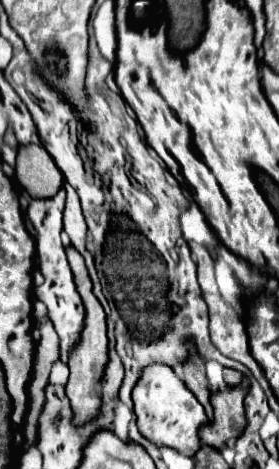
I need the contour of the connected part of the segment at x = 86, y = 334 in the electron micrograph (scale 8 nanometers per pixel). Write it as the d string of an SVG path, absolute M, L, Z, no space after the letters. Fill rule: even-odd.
M72 246L66 250L66 254L68 254L70 268L72 268L72 272L74 272L76 288L78 288L78 292L80 292L82 302L84 302L84 308L86 308L86 326L84 326L84 330L82 330L82 338L80 338L78 346L74 348L74 352L72 352L72 356L70 356L70 362L68 362L70 380L68 380L68 386L66 386L66 396L70 398L70 406L72 406L72 412L74 412L72 424L74 424L74 426L84 426L84 424L92 422L94 418L98 418L100 408L102 408L100 380L102 380L104 368L106 368L106 364L108 364L106 314L104 314L102 304L98 302L98 298L96 298L94 292L92 292L92 282L90 282L90 276L88 276L86 264L84 264L84 258L82 258Z

